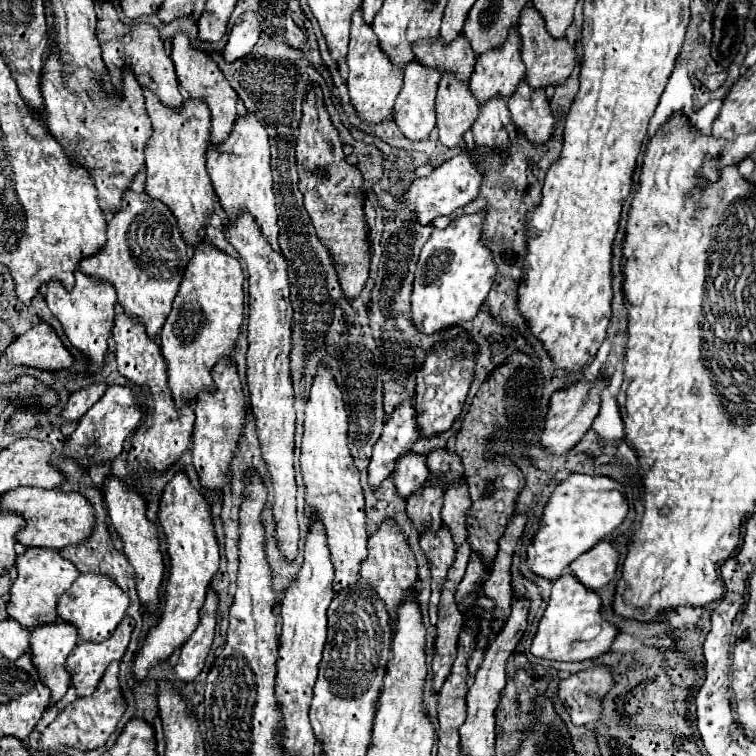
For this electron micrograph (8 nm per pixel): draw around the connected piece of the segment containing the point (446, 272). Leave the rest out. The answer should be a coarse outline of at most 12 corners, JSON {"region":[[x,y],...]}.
{"region":[[479,210],[421,248],[411,322],[435,334],[473,320],[497,266]]}

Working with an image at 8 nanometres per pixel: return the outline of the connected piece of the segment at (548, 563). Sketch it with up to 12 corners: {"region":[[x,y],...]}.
{"region":[[571,474],[547,500],[527,568],[563,576],[625,520],[619,482]]}

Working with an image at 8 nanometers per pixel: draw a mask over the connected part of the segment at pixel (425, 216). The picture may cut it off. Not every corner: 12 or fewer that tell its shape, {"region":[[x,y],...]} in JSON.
{"region":[[459,156],[417,178],[403,202],[427,226],[475,200],[483,176]]}

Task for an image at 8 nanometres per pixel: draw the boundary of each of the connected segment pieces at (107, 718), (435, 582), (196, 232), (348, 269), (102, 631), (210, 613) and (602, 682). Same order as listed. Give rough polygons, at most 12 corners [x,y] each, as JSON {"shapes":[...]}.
{"shapes":[[[119,662],[65,706],[37,750],[95,750],[123,718]],[[445,528],[419,542],[431,572],[429,618],[437,622],[439,592],[455,560]],[[143,88],[153,134],[147,194],[183,240],[215,212],[205,170],[211,118],[201,100],[167,108]],[[315,90],[297,136],[299,190],[343,296],[369,278],[357,166]],[[81,574],[57,616],[81,640],[103,642],[129,596],[107,576]],[[209,590],[199,626],[183,644],[175,678],[201,674],[215,634],[217,594]],[[595,666],[559,682],[575,726],[599,720],[613,686],[609,668]]]}

